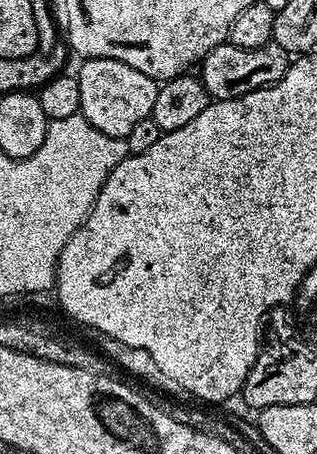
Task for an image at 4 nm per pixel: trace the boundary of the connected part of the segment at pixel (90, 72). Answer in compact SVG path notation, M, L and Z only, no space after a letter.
M89 58L80 63L77 77L83 118L89 120L93 128L105 132L105 136L127 139L129 131L140 120L151 117L153 100L157 100L160 83L145 76L145 72L137 72L137 68L129 68L129 64L121 64L121 60Z

